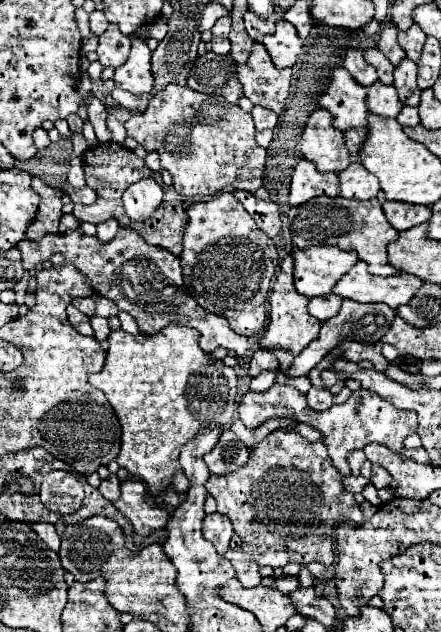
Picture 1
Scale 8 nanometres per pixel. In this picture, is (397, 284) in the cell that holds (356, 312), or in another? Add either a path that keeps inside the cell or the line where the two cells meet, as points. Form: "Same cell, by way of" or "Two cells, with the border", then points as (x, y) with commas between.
Two cells, with the border (343, 299), (352, 299), (352, 301), (357, 301), (358, 303), (365, 304), (382, 302), (392, 307), (393, 310), (396, 310)

